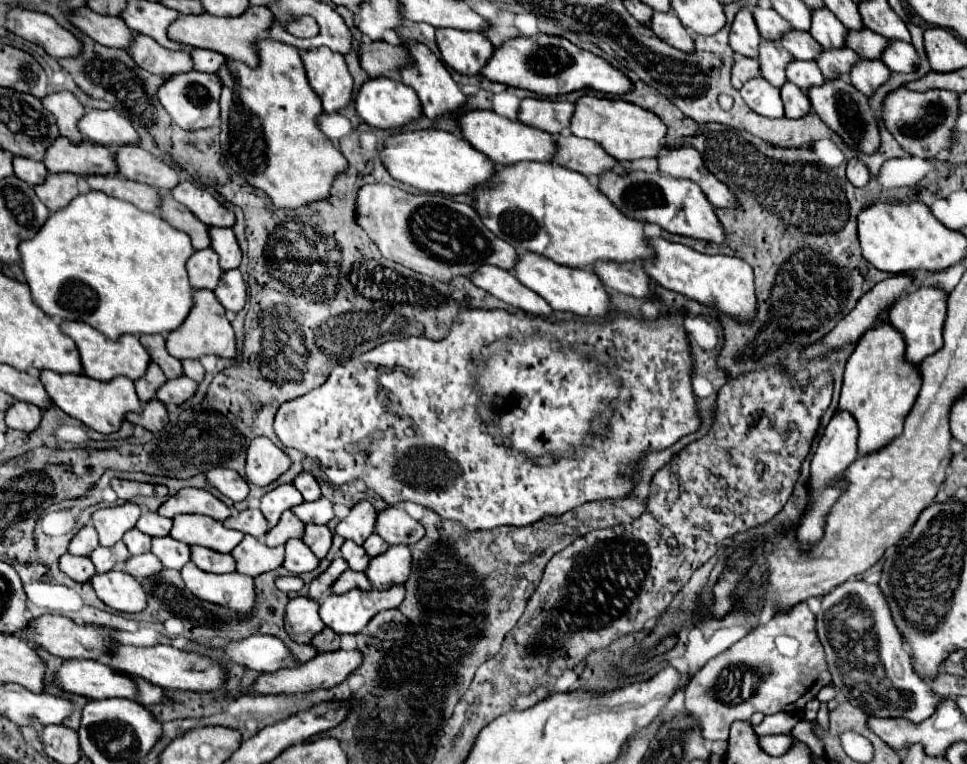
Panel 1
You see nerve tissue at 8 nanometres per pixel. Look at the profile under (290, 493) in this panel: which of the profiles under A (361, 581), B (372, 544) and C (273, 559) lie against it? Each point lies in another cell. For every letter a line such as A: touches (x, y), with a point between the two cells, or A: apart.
A: apart
B: apart
C: apart

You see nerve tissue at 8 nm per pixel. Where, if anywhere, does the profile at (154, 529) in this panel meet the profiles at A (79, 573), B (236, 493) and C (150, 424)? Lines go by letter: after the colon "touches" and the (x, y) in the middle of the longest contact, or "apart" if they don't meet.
A: apart
B: apart
C: apart

